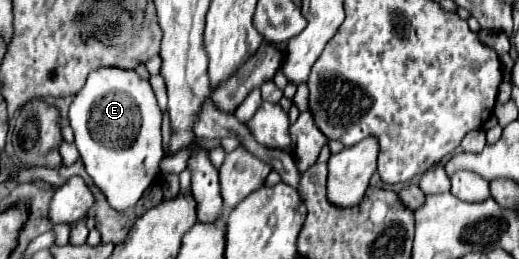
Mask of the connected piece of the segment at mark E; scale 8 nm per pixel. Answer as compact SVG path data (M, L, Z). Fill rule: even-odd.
M100 67L88 75L86 85L74 97L68 113L76 135L76 149L84 161L86 173L104 193L108 205L118 211L132 209L146 187L160 175L162 147L162 111L152 87L134 71Z

